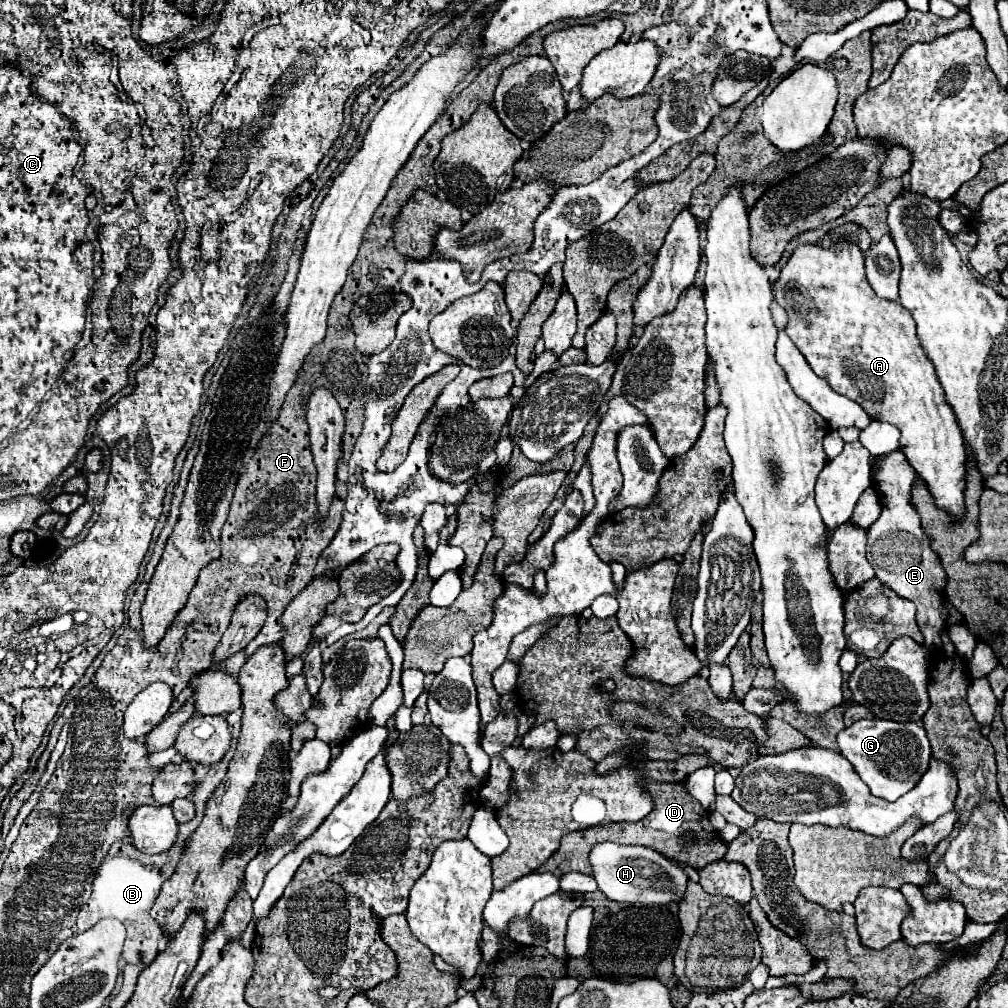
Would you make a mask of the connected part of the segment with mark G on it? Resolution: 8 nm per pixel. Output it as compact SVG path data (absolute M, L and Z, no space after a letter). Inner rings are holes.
M860 719L838 733L840 753L854 765L860 779L868 785L872 795L886 801L896 801L908 793L920 775L928 769L930 741L926 729L916 721L898 723L892 719Z

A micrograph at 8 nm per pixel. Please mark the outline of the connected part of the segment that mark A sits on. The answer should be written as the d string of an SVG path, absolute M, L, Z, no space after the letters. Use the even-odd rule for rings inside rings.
M842 241L840 245L828 249L816 243L798 245L792 251L788 263L782 267L778 281L772 283L772 293L788 313L788 325L784 331L806 357L812 371L848 399L856 403L862 401L860 407L872 419L896 425L902 433L900 451L906 455L914 471L918 471L918 475L926 481L930 493L936 499L936 505L946 509L956 519L962 517L966 461L962 431L956 423L952 407L944 399L944 389L938 381L936 369L916 339L910 311L906 311L898 301L884 301L876 297L866 279L864 253L858 249L858 245L850 241Z

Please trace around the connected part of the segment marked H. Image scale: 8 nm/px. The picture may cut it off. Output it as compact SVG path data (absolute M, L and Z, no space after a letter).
M612 841L596 843L590 851L592 877L598 883L598 889L614 901L628 905L668 905L678 903L684 897L688 877L682 869L668 863L650 847L642 845L618 845Z

